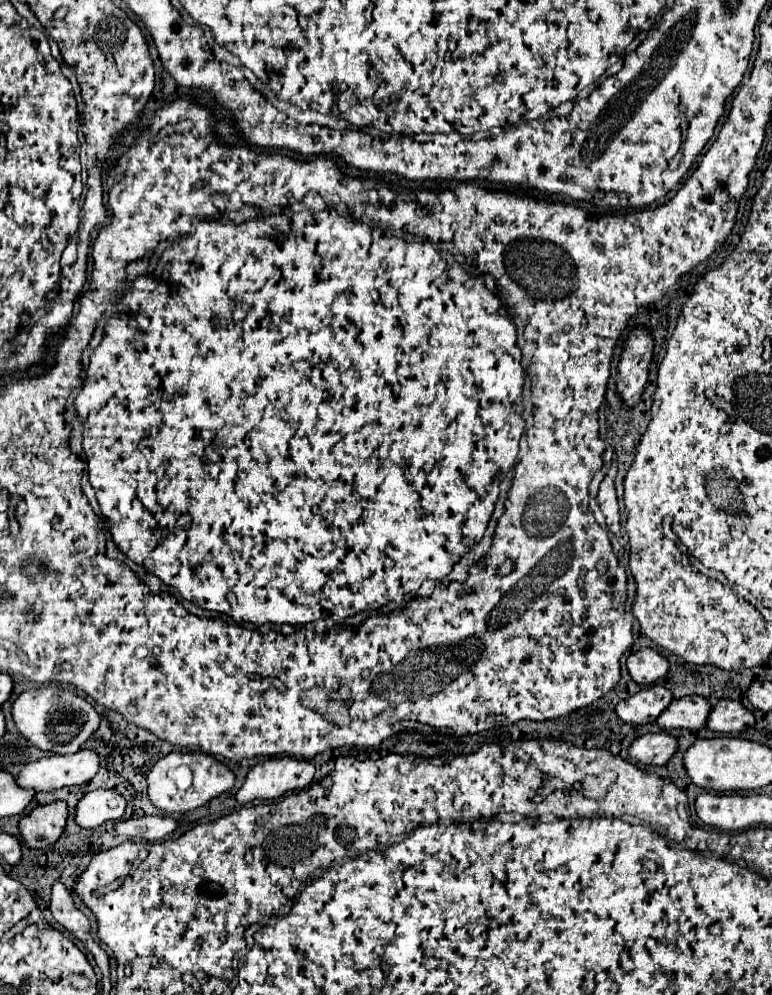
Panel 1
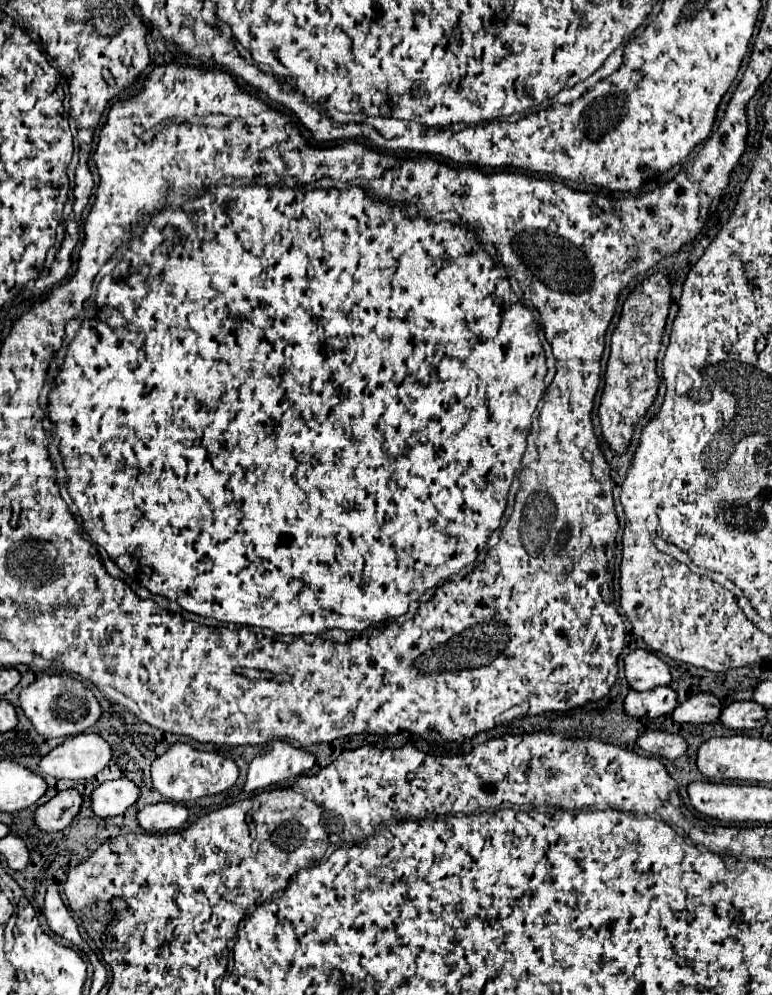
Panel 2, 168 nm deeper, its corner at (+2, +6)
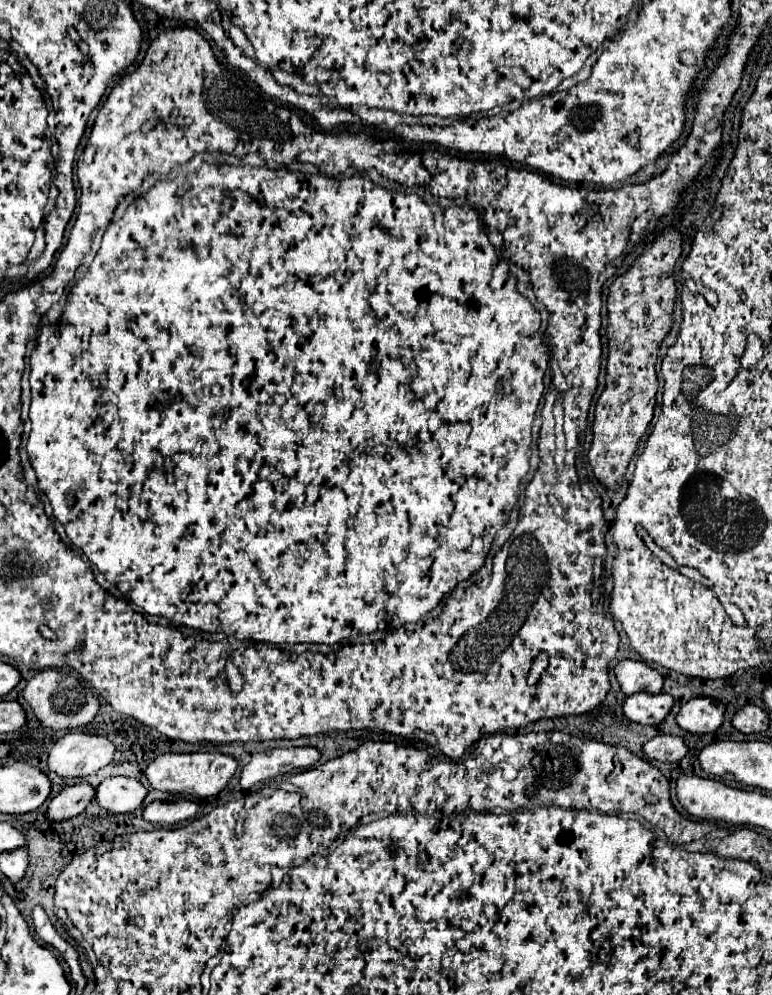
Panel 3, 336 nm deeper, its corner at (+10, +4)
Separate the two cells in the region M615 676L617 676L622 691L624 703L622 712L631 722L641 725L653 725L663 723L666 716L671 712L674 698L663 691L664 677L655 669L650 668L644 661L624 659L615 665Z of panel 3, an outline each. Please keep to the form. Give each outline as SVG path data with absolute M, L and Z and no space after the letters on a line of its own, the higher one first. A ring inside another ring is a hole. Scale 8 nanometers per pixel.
M624 659L615 665L614 673L625 697L639 692L659 694L663 691L664 677L644 661Z
M639 692L624 698L622 712L631 722L641 725L653 725L663 723L671 712L674 698L666 692L648 694Z

